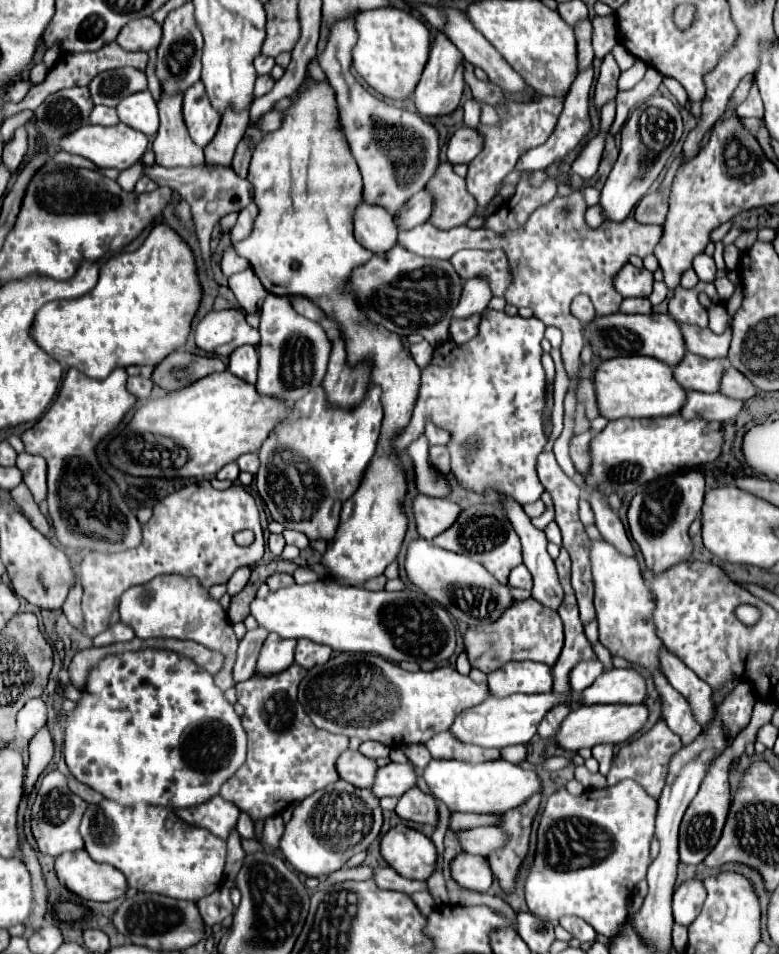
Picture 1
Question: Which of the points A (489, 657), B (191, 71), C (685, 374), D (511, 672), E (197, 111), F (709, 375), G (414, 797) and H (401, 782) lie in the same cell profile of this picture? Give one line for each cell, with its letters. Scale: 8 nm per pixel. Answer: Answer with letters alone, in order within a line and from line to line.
A
B
C F
D
E
G
H

